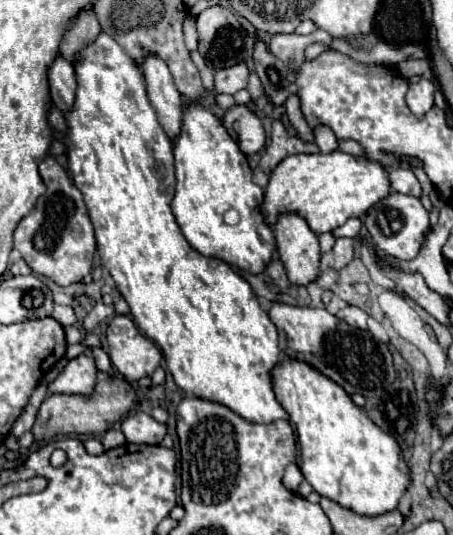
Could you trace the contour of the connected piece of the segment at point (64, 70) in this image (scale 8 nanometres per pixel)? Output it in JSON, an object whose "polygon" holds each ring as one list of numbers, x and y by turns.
{"polygon":[[58,57,50,67,50,93,54,105,66,113,74,107,74,95,76,95,76,75,72,63,68,63,64,57]]}

